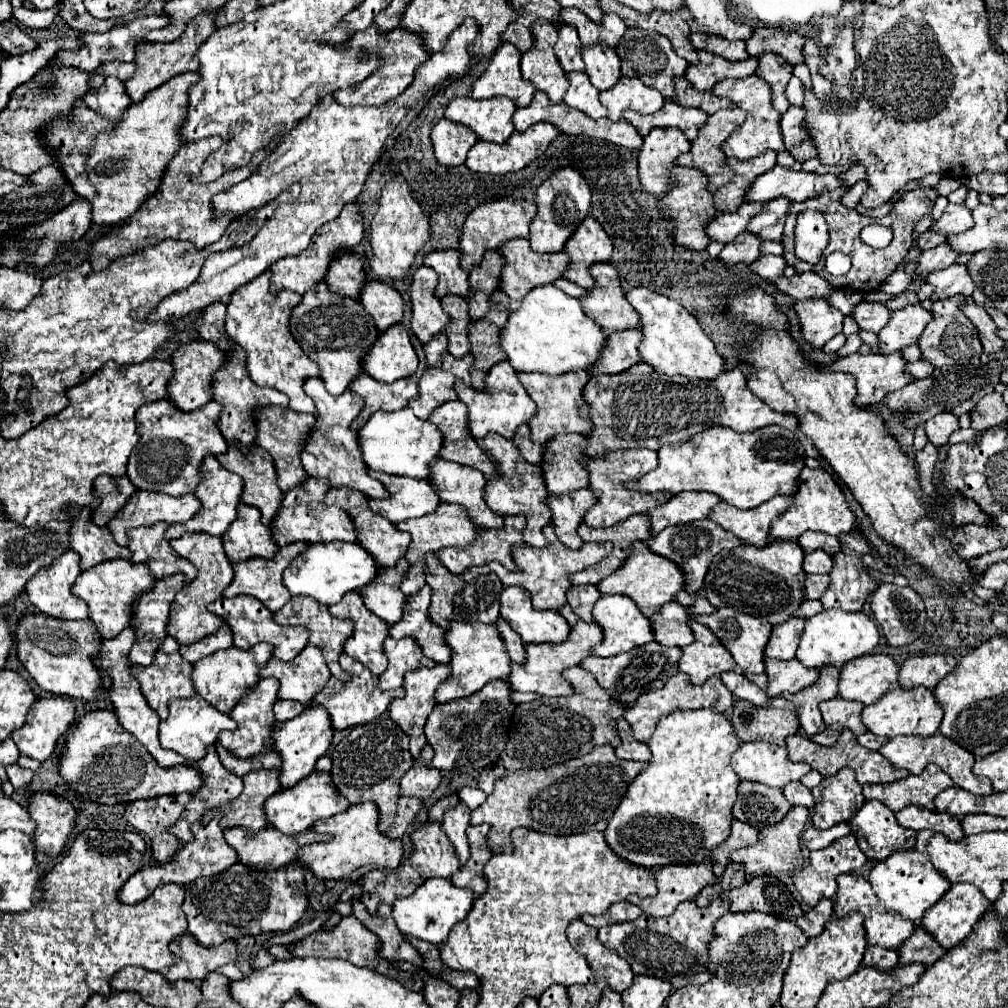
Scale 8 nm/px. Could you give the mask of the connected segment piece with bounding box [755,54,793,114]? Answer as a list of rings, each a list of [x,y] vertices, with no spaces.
[[[779,54],[759,56],[759,66],[755,74],[771,86],[771,104],[779,114],[783,114],[789,108],[789,102],[785,98],[785,86],[791,78],[791,70],[793,66],[789,66],[789,62],[785,62],[785,58],[781,58]]]

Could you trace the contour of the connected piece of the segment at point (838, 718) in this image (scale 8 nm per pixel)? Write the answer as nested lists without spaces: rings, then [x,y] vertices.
[[[837,696],[833,700],[821,702],[819,710],[825,718],[827,728],[821,734],[813,736],[811,740],[821,746],[833,746],[845,728],[849,728],[855,736],[867,732],[865,724],[861,722],[861,710],[863,710],[861,702],[849,702]]]

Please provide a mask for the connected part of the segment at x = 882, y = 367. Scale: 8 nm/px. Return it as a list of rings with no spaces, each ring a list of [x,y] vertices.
[[[893,352],[893,354],[849,354],[845,358],[837,358],[833,364],[825,366],[827,372],[845,372],[845,374],[853,374],[855,382],[857,382],[857,398],[855,404],[857,406],[871,406],[871,404],[879,404],[885,400],[885,396],[889,392],[895,392],[903,386],[907,386],[909,382],[913,382],[911,376],[907,376],[903,372],[905,368],[905,360],[901,358],[901,352]]]

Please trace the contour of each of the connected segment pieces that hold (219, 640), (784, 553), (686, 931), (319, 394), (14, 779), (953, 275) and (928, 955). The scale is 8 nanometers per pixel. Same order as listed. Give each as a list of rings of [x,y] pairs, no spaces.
[[[223,624],[215,634],[209,634],[209,636],[205,636],[205,638],[189,644],[189,646],[183,646],[179,652],[187,662],[195,664],[197,660],[201,660],[201,658],[205,658],[217,650],[225,650],[229,646],[233,646],[233,634],[231,634],[229,626]]]
[[[775,540],[763,548],[741,544],[727,554],[719,552],[705,576],[707,600],[715,608],[729,606],[737,612],[765,618],[771,624],[783,624],[803,602],[803,556],[803,550],[791,540]]]
[[[713,898],[705,908],[699,908],[693,902],[681,902],[669,918],[653,918],[641,914],[637,920],[599,928],[597,938],[605,944],[605,948],[621,954],[621,958],[629,962],[633,974],[665,978],[675,988],[705,984],[711,976],[707,970],[707,942],[713,938],[715,920],[727,912],[729,902],[723,898]]]
[[[307,378],[305,384],[303,384],[303,390],[305,390],[307,396],[313,398],[315,408],[317,408],[315,424],[313,424],[309,438],[305,440],[301,454],[299,454],[305,472],[317,474],[317,478],[325,478],[331,488],[333,486],[347,486],[351,490],[359,490],[359,492],[367,494],[369,498],[387,496],[385,488],[367,474],[367,468],[365,468],[365,464],[361,462],[361,456],[359,456],[357,432],[349,430],[351,418],[355,418],[355,414],[361,412],[361,406],[363,406],[361,396],[353,394],[351,390],[345,390],[339,396],[329,396],[321,378]]]
[[[11,764],[11,766],[7,768],[7,776],[9,776],[9,782],[13,784],[13,788],[19,790],[19,788],[23,788],[25,784],[29,784],[33,772],[27,770],[27,768],[21,768],[19,764]]]
[[[951,264],[949,268],[931,272],[927,276],[927,282],[935,288],[935,296],[939,296],[939,300],[953,298],[953,296],[969,298],[973,292],[973,280],[969,278],[965,266],[959,264]]]
[[[915,922],[915,932],[899,946],[899,962],[901,964],[911,964],[911,962],[921,962],[925,966],[935,964],[947,950],[935,942],[935,938],[919,924]]]

